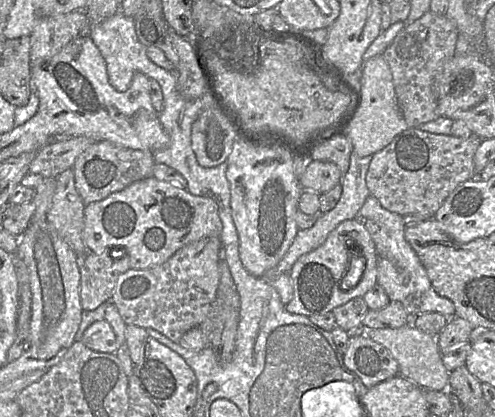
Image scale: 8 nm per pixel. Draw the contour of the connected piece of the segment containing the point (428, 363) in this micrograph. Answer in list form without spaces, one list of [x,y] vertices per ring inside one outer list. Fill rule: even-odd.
[[[411,322],[395,329],[371,329],[361,327],[359,333],[363,333],[389,350],[399,364],[399,375],[412,381],[422,389],[448,392],[450,372],[445,368],[442,362],[438,336],[420,331],[413,326]]]

